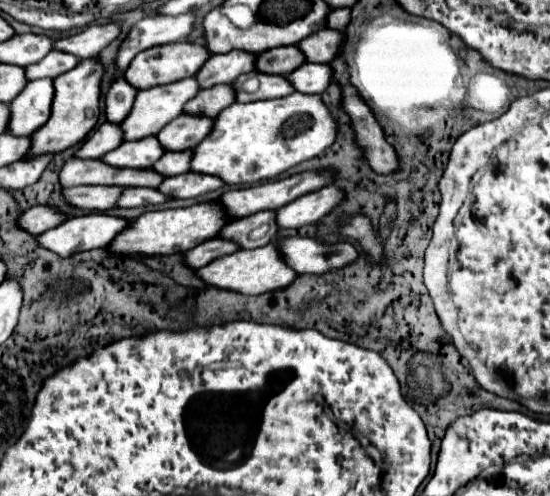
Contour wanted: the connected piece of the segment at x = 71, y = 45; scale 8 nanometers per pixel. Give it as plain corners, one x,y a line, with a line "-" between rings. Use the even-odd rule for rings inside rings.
117,23
89,25
77,35
55,41
55,49
73,53
77,59
97,57
111,41
115,41
119,37
119,33
121,33
121,27

